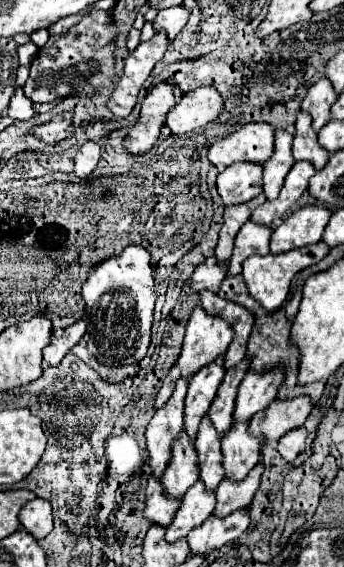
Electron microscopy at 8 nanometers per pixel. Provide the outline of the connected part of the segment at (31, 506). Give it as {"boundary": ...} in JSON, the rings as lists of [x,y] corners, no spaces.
{"boundary":[[[32,499],[20,511],[22,527],[34,535],[34,539],[42,539],[52,531],[52,507],[46,499]]]}

